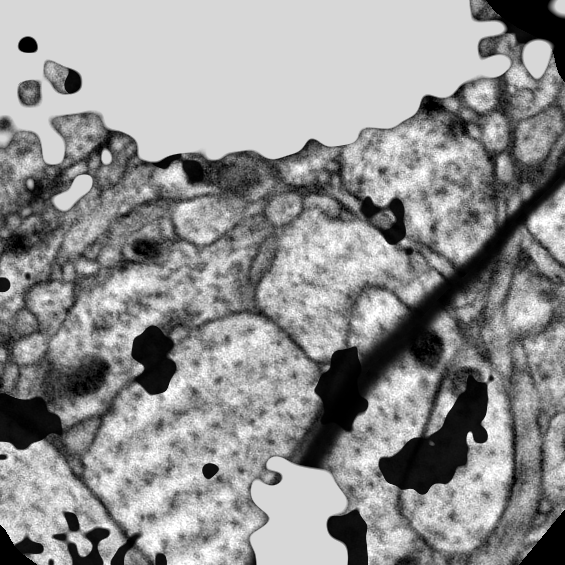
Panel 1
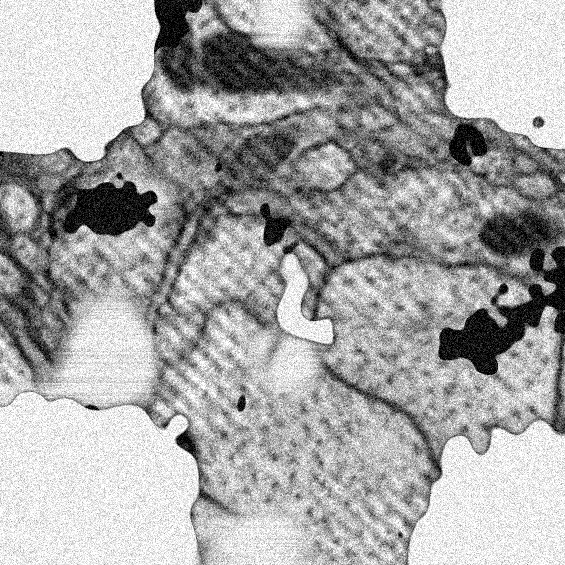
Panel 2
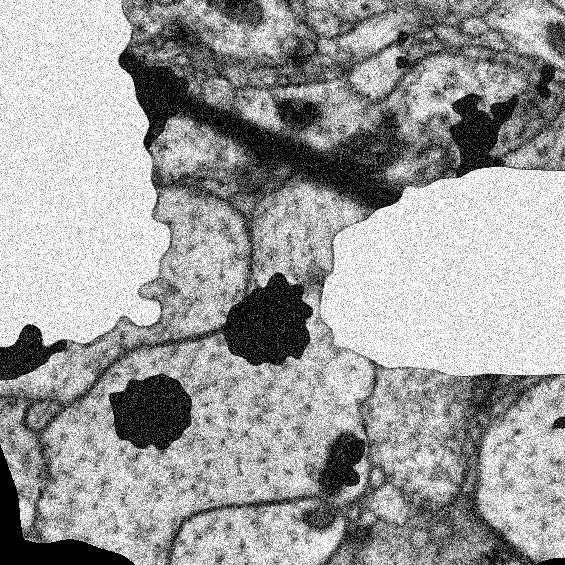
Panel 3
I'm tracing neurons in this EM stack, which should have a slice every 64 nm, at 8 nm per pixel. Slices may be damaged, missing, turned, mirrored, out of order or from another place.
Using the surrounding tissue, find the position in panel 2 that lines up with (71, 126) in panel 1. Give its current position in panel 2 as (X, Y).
(379, 29)

